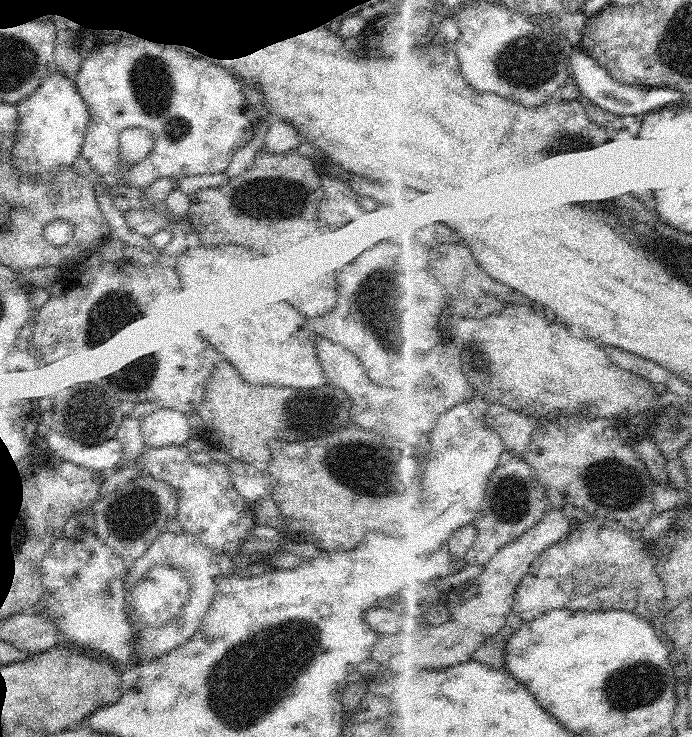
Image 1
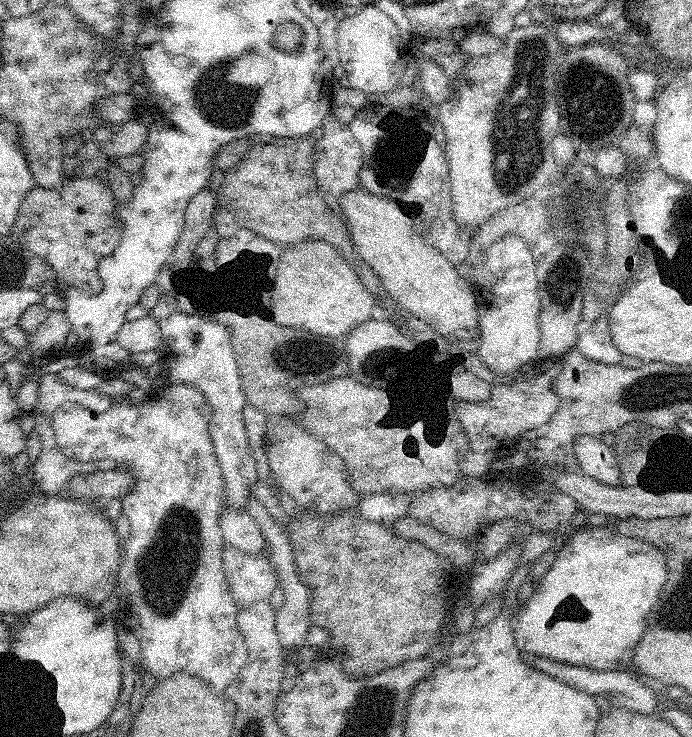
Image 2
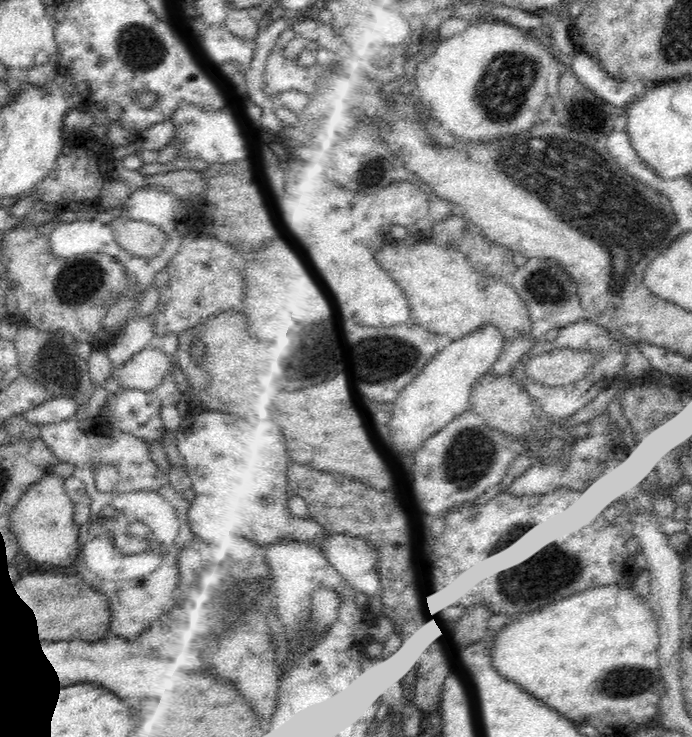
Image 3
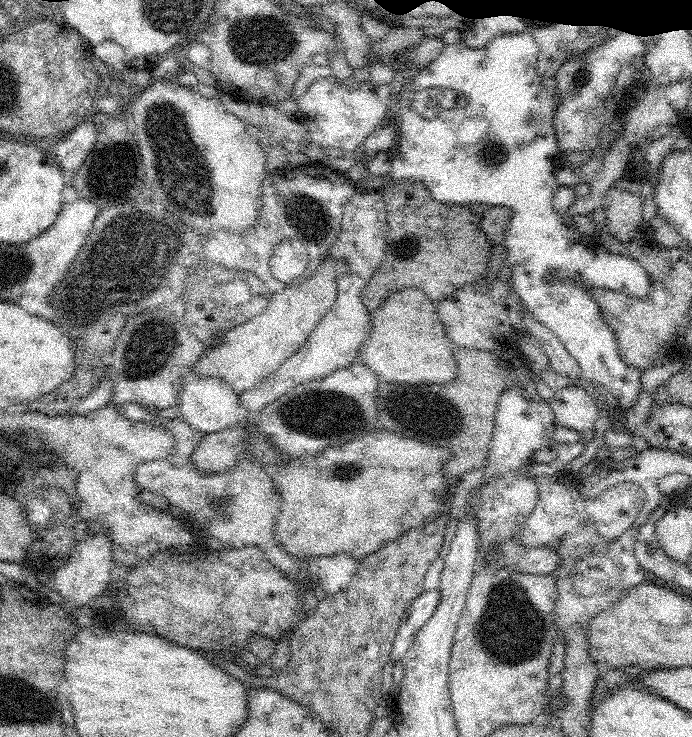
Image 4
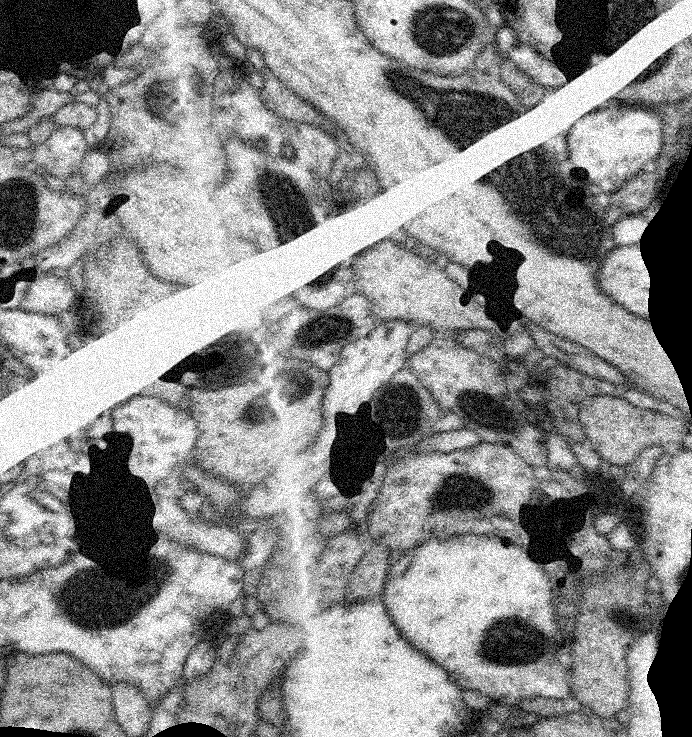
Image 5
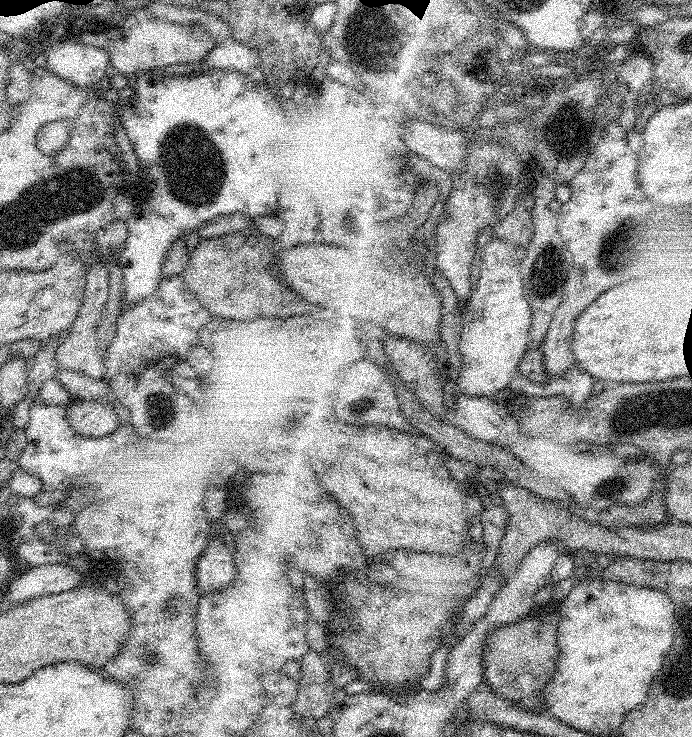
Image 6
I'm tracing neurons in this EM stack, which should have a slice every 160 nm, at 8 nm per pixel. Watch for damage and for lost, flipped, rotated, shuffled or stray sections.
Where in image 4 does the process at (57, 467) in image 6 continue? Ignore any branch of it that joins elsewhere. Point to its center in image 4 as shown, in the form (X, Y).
(495, 147)

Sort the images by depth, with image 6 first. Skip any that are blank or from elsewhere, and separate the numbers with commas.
6, 2, 4, 3, 5, 1

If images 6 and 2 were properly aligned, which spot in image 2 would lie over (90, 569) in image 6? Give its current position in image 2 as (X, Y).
(109, 479)

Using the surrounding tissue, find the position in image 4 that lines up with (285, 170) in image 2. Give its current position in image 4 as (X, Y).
(419, 235)

